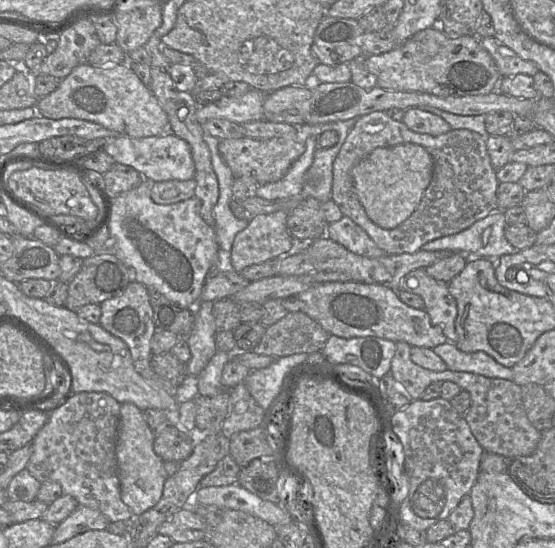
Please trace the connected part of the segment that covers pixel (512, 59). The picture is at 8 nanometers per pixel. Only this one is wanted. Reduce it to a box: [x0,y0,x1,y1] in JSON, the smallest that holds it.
[477,37,539,77]

